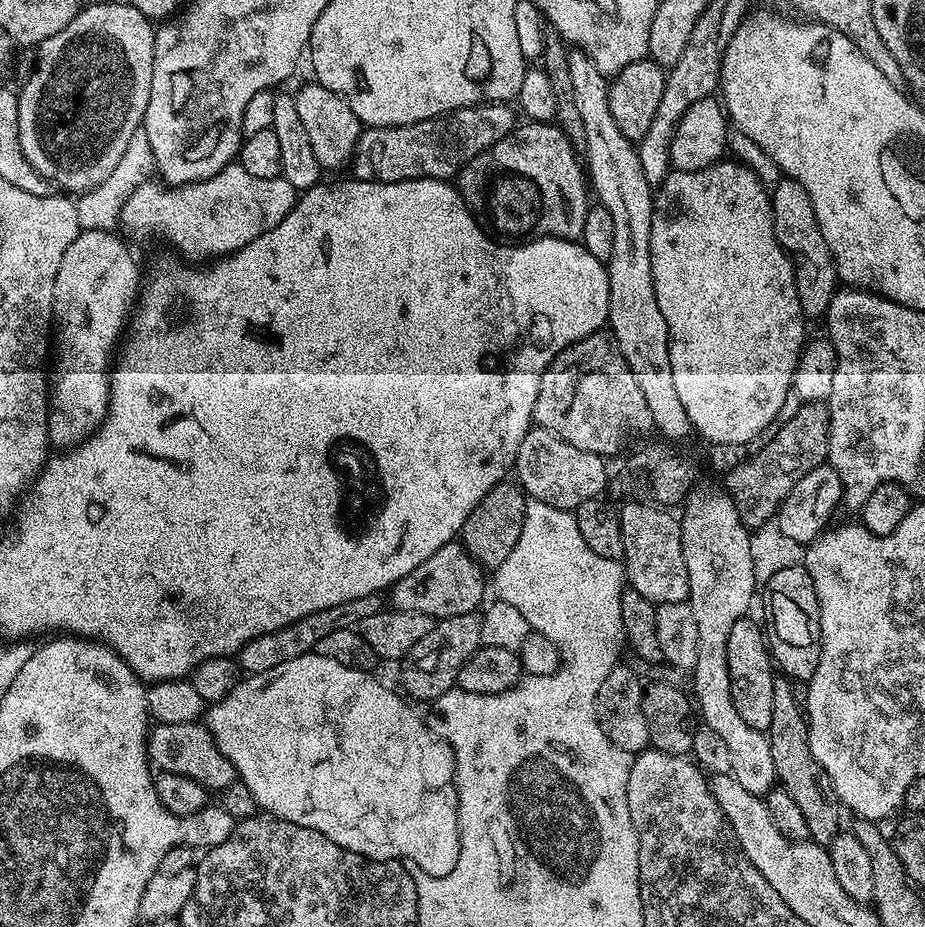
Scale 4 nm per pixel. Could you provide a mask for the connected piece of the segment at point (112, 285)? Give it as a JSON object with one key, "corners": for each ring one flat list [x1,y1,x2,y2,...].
{"corners":[[86,230,70,242,66,255,58,266,58,274,54,274,54,302,52,303,52,322,54,331,50,336,50,387,48,390,48,443,53,449,67,450,84,443,89,436,93,436,104,423,108,413,108,395,110,394,110,365,114,360,114,353,121,343,122,337,127,329,128,321,132,315,132,309,138,299,138,293,142,287,142,275,132,252,127,248,129,245,115,231]]}

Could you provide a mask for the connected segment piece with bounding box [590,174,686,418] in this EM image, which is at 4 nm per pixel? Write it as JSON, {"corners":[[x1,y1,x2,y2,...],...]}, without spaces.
{"corners":[[646,174,638,175,594,175,590,178,590,188,595,199,610,210,610,218,614,218,614,254,606,261,608,281,610,282,610,302,608,303,608,323,610,335,620,347,626,358,634,379,642,390,642,398,646,398,646,406,650,406,650,414,654,418,660,416,686,417,686,406,678,398,674,386,674,370,670,370,670,346,668,345,668,327,666,318,662,318,662,310,658,310,658,298,654,294,654,278,650,266,650,222,652,221,653,185,646,182]]}

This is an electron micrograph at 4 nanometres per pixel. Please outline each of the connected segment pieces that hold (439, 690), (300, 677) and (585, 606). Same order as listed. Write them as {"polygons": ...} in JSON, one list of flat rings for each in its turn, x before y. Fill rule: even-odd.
{"polygons":[[[476,612,458,614,445,620,437,620,434,630,430,630,430,634,426,634,426,638,419,640,405,654,403,660,399,661,401,684,399,687,413,701,425,700,425,702,431,702,437,700,442,694,446,694,446,690,450,690,455,685,458,670,462,670,466,661,482,646,480,621,481,617]],[[313,650,291,659,290,662,283,662,272,670,245,675,232,687,230,694,226,694,226,698,222,698,207,709,206,727,214,738,218,750,234,766,239,783,241,785,244,783,245,790,260,807,257,809,263,810,269,816,282,818,286,822,318,830,318,834,326,834,330,842,338,842,338,846,354,854,362,854,368,860,398,860,409,865,417,864,421,868,419,871,425,876,445,876,447,872,454,870,460,853,456,760,452,756,452,748,437,737,426,723,425,717,423,720,399,691,391,692,382,681,375,680,376,678,373,673,342,666,342,662,334,662,334,658,322,658,322,654]],[[529,499,524,511,522,534,506,562,494,569,496,596,509,603,526,618,531,631,544,635,544,628,623,628,622,598,626,589,625,565,619,560,594,554,578,530,575,515,566,509,556,509,546,502]]]}

